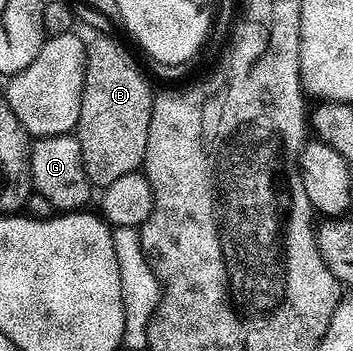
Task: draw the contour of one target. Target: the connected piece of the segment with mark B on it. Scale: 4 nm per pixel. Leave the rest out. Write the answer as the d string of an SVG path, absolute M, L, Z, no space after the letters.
M95 35L85 43L85 73L81 89L81 113L77 117L77 125L73 132L81 145L81 161L85 165L85 173L89 181L99 189L113 185L129 173L139 171L145 157L145 141L149 137L149 117L151 116L151 100L153 90L151 83L143 76L144 68L118 43L107 35Z

